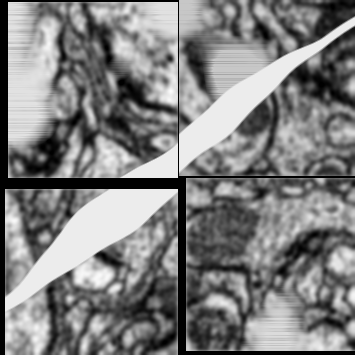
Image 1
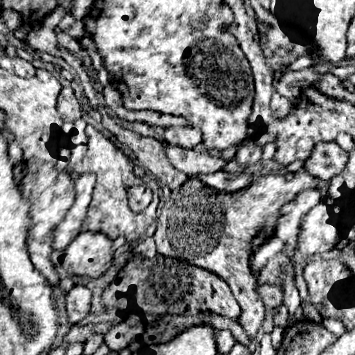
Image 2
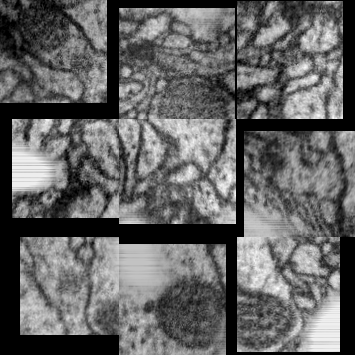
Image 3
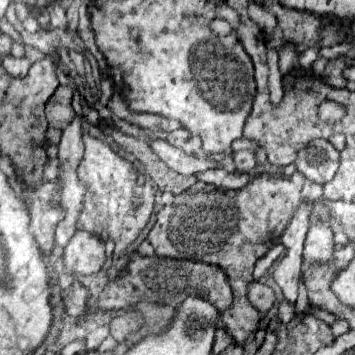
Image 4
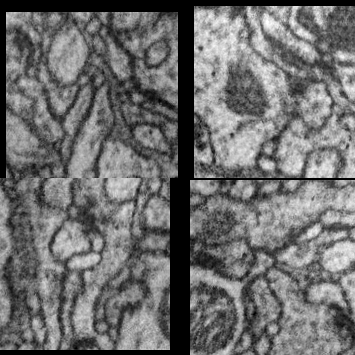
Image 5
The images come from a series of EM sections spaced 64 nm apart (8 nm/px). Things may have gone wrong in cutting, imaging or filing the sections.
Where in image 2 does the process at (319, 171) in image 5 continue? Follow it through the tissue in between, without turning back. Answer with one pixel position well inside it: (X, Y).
(328, 160)

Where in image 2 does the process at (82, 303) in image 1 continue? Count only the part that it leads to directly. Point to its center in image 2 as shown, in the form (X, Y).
(79, 300)

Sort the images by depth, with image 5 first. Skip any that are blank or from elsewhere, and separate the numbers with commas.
5, 1, 4, 2, 3

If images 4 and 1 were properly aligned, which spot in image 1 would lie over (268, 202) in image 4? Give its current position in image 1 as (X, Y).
(289, 213)

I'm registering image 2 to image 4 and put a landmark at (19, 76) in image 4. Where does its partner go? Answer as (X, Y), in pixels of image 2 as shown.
(23, 77)

